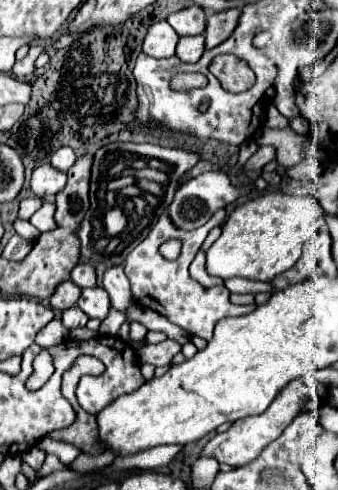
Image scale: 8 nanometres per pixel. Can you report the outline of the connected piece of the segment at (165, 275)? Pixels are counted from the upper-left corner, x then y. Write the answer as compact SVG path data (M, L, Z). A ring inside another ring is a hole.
M220 209L218 213L214 213L210 217L210 221L206 225L202 225L198 231L180 231L172 225L172 221L168 219L168 215L164 213L158 221L158 225L154 225L154 229L150 231L150 235L134 249L130 251L124 269L126 275L130 279L130 287L132 287L132 297L136 305L148 307L152 311L156 311L158 315L166 317L170 323L178 325L180 329L184 329L190 337L202 337L206 341L212 339L212 331L214 325L224 319L224 317L240 317L246 315L254 309L254 305L234 305L228 301L228 289L224 285L220 287L202 287L198 281L194 281L188 273L188 265L192 263L194 255L198 253L202 241L206 239L206 235L210 233L212 227L222 225L222 221L226 219L226 211ZM168 239L180 239L182 241L182 251L180 257L174 261L168 261L160 255L160 245Z

